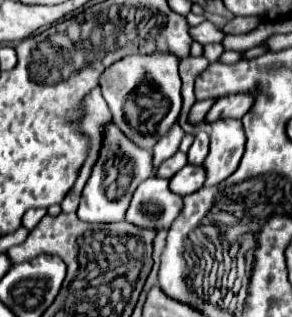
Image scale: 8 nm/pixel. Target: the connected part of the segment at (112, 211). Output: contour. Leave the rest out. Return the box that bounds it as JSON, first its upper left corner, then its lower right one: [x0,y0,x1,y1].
[77,122,153,222]

